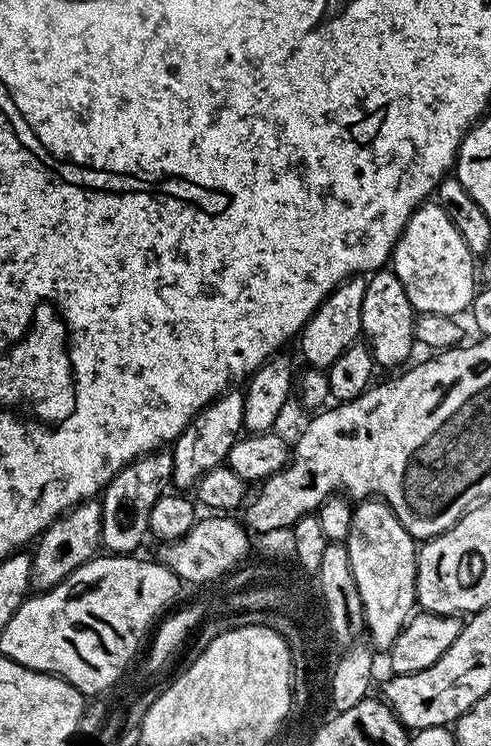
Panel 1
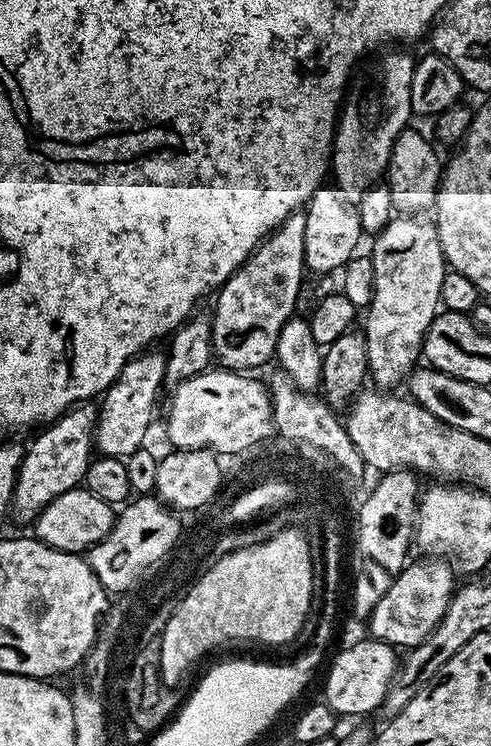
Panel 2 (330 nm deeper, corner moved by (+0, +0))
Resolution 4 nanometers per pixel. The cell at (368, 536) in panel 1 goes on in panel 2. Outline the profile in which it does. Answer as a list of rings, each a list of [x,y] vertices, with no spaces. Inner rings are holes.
[[[424,214],[393,215],[371,244],[372,300],[366,307],[368,317],[362,331],[368,343],[371,383],[376,383],[373,385],[377,389],[392,390],[421,359],[426,330],[442,308],[440,295],[446,265],[435,223]]]

